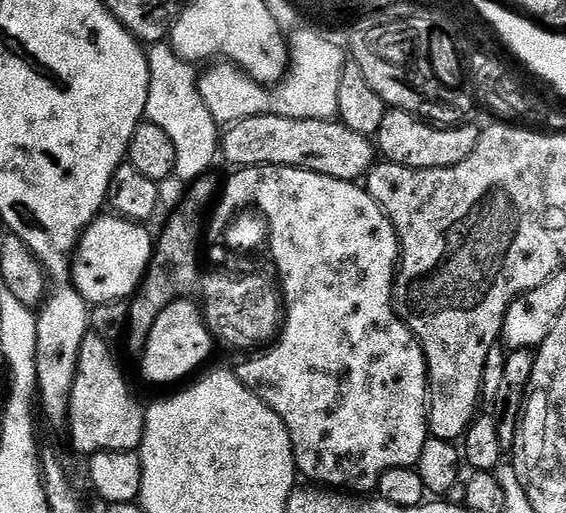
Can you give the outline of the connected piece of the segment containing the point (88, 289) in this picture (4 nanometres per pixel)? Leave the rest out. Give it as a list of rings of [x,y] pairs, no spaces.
[[[113,214],[99,215],[86,228],[86,232],[79,240],[72,257],[72,283],[78,289],[78,293],[91,305],[101,306],[111,304],[113,300],[126,300],[137,293],[143,276],[146,275],[146,267],[154,253],[155,237],[151,236],[147,225],[136,220],[125,220],[123,216]]]

